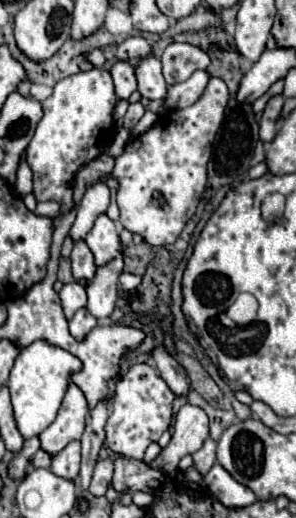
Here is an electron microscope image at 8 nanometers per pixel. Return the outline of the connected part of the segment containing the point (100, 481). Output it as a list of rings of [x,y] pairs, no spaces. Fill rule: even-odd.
[[[97,460],[89,492],[93,496],[103,496],[111,484],[111,478],[113,478],[113,462],[111,460]]]

